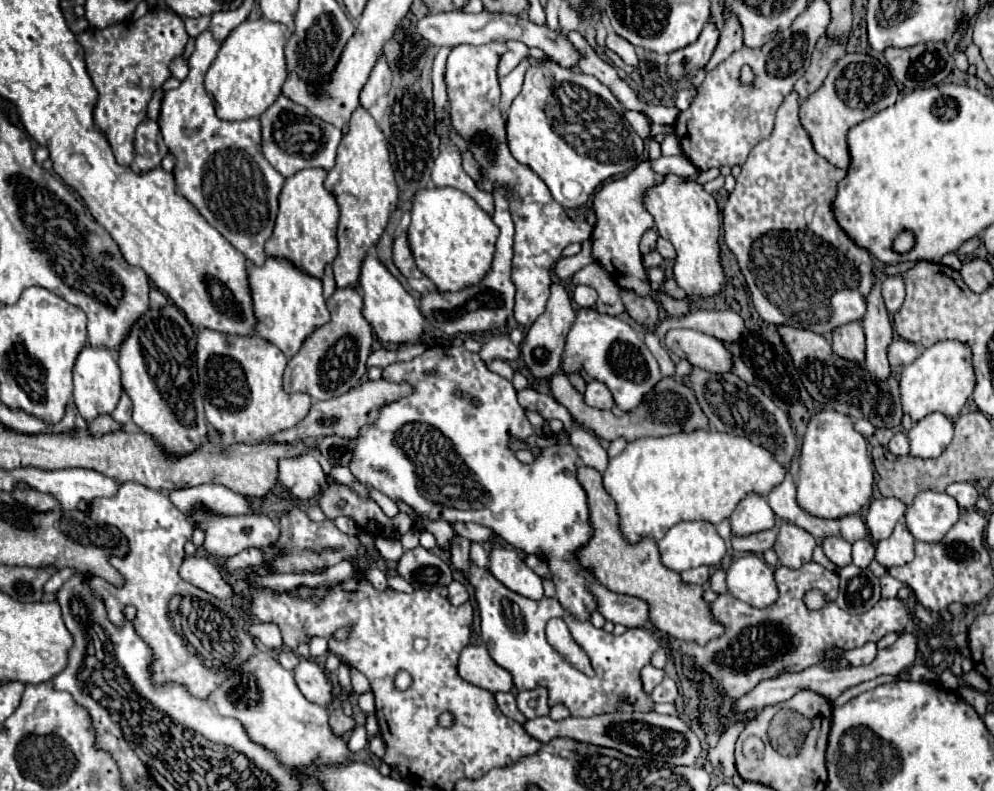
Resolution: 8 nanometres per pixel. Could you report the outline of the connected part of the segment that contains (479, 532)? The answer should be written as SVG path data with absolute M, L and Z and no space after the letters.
M457 521L457 523L453 523L453 529L455 529L457 535L467 537L469 541L483 543L483 541L491 539L491 531L487 527L483 527L483 525L477 525L477 523L461 523L461 521Z

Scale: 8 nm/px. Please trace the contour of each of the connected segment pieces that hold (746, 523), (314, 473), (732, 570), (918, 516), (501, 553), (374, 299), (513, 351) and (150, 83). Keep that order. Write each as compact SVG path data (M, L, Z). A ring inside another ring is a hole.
M749 493L745 499L739 501L731 515L731 531L735 535L751 535L775 525L775 513L767 505L765 497L757 493Z
M305 451L297 457L279 459L279 481L283 487L301 501L317 497L327 477L313 453Z
M745 555L731 563L727 569L727 587L737 599L753 607L769 607L777 599L773 569L757 555Z
M921 491L905 511L905 525L917 541L933 543L957 523L959 507L953 497L937 491Z
M495 545L489 553L489 571L511 591L529 597L529 599L541 599L543 597L543 585L541 577L529 569L515 549L505 549Z
M367 255L361 265L359 289L363 295L363 317L373 327L377 337L385 343L415 343L423 333L423 315L415 299L403 289L403 285L387 271L387 267L375 257Z
M493 333L489 337L489 341L481 347L479 355L485 363L491 363L493 359L513 361L513 359L517 359L517 345L511 343L507 333Z
M159 7L139 19L129 17L123 23L105 29L87 29L77 35L77 41L85 49L89 77L99 91L95 125L107 135L117 163L131 165L135 157L135 129L143 119L147 119L147 103L163 81L171 77L169 63L183 53L187 39L189 35L183 19L177 13Z

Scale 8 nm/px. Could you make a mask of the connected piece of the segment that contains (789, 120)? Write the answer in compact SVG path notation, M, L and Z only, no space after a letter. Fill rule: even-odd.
M793 91L787 95L785 103L777 111L771 137L753 147L723 209L725 243L737 257L751 289L755 309L775 327L787 325L825 335L831 333L833 327L859 321L865 313L865 295L869 295L873 285L873 261L867 249L859 247L839 227L831 207L837 195L837 183L845 179L845 175L845 169L837 169L825 157L817 155L799 121L797 93Z

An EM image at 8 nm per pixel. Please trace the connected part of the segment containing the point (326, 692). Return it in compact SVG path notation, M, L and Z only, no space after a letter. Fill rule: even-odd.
M299 659L297 667L293 669L295 675L295 683L299 687L299 691L313 703L327 707L329 701L333 699L333 687L325 677L325 671L309 659Z

